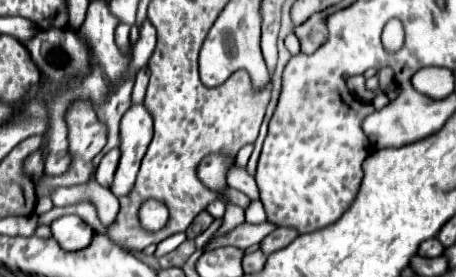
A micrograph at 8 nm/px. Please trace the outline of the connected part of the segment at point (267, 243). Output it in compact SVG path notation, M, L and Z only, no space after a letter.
M276 228L274 232L270 232L262 242L260 242L260 250L262 254L270 254L274 250L280 250L284 246L288 246L298 234L294 234L290 228Z

